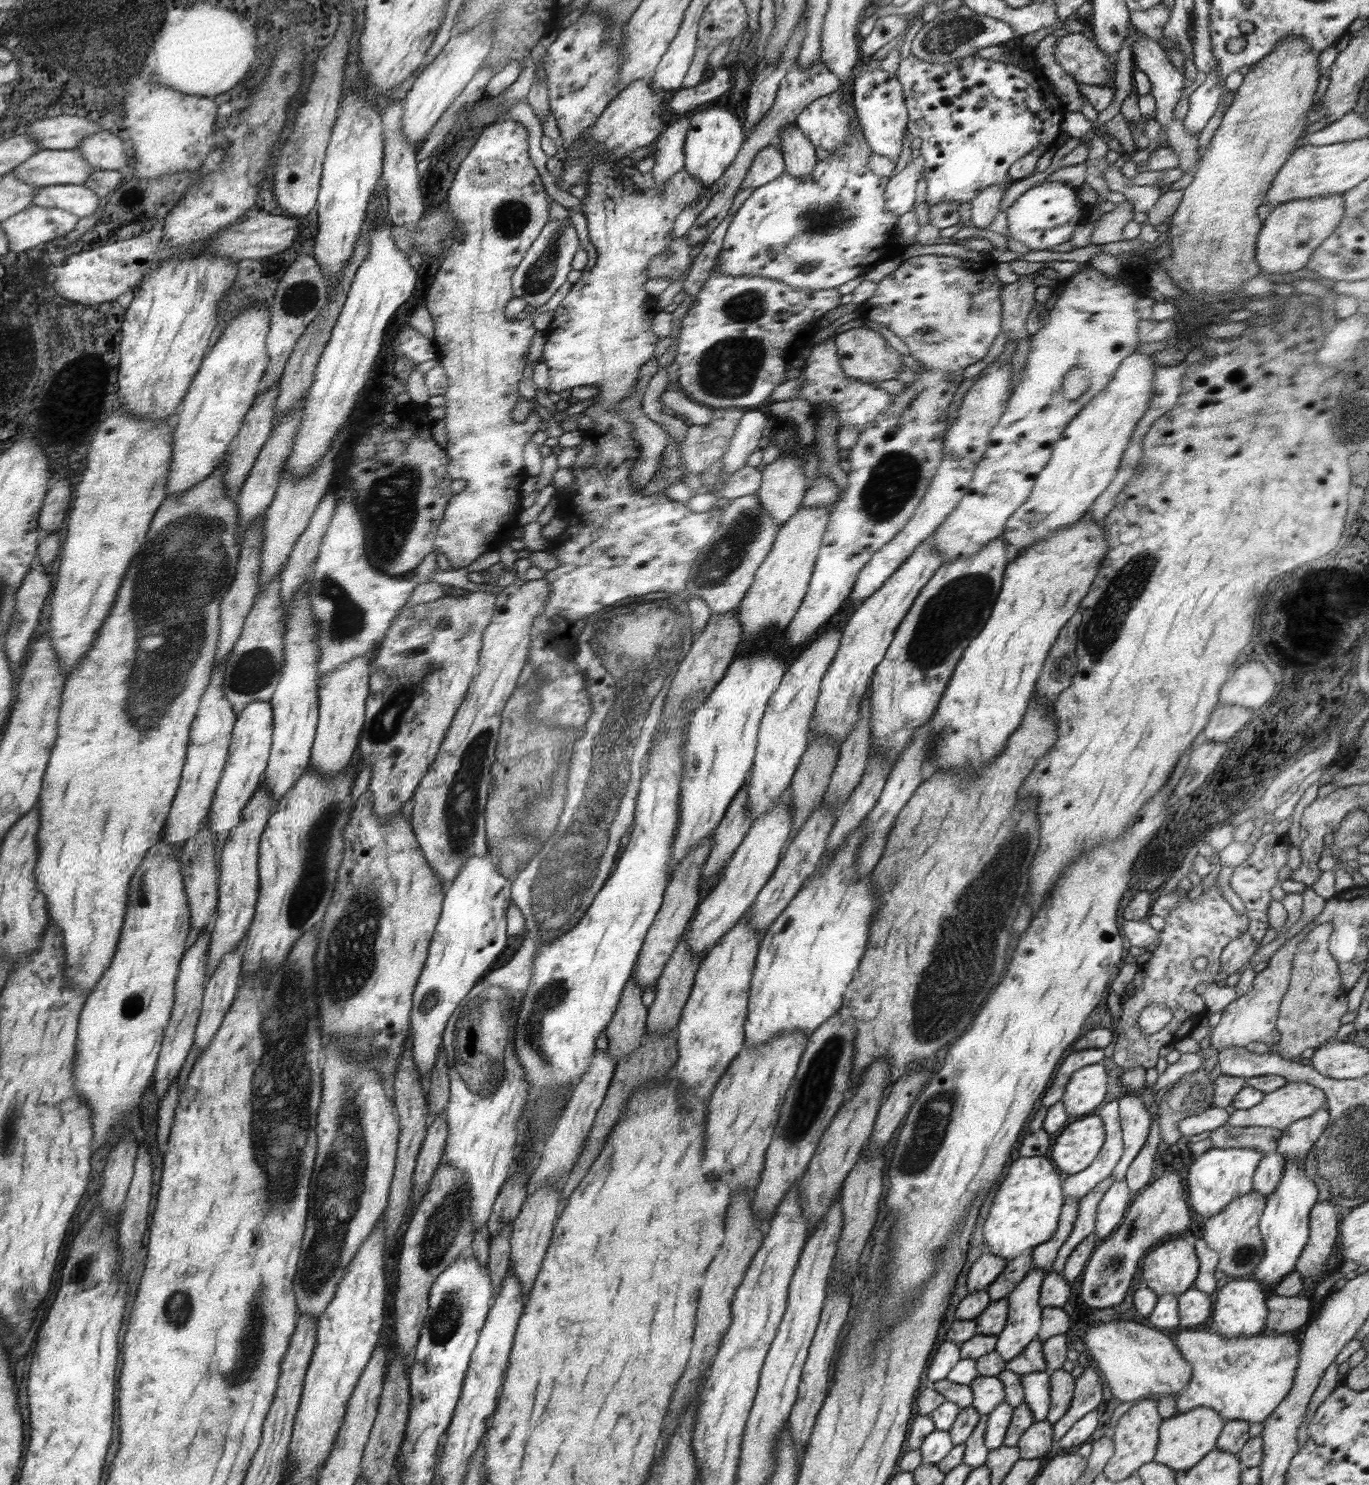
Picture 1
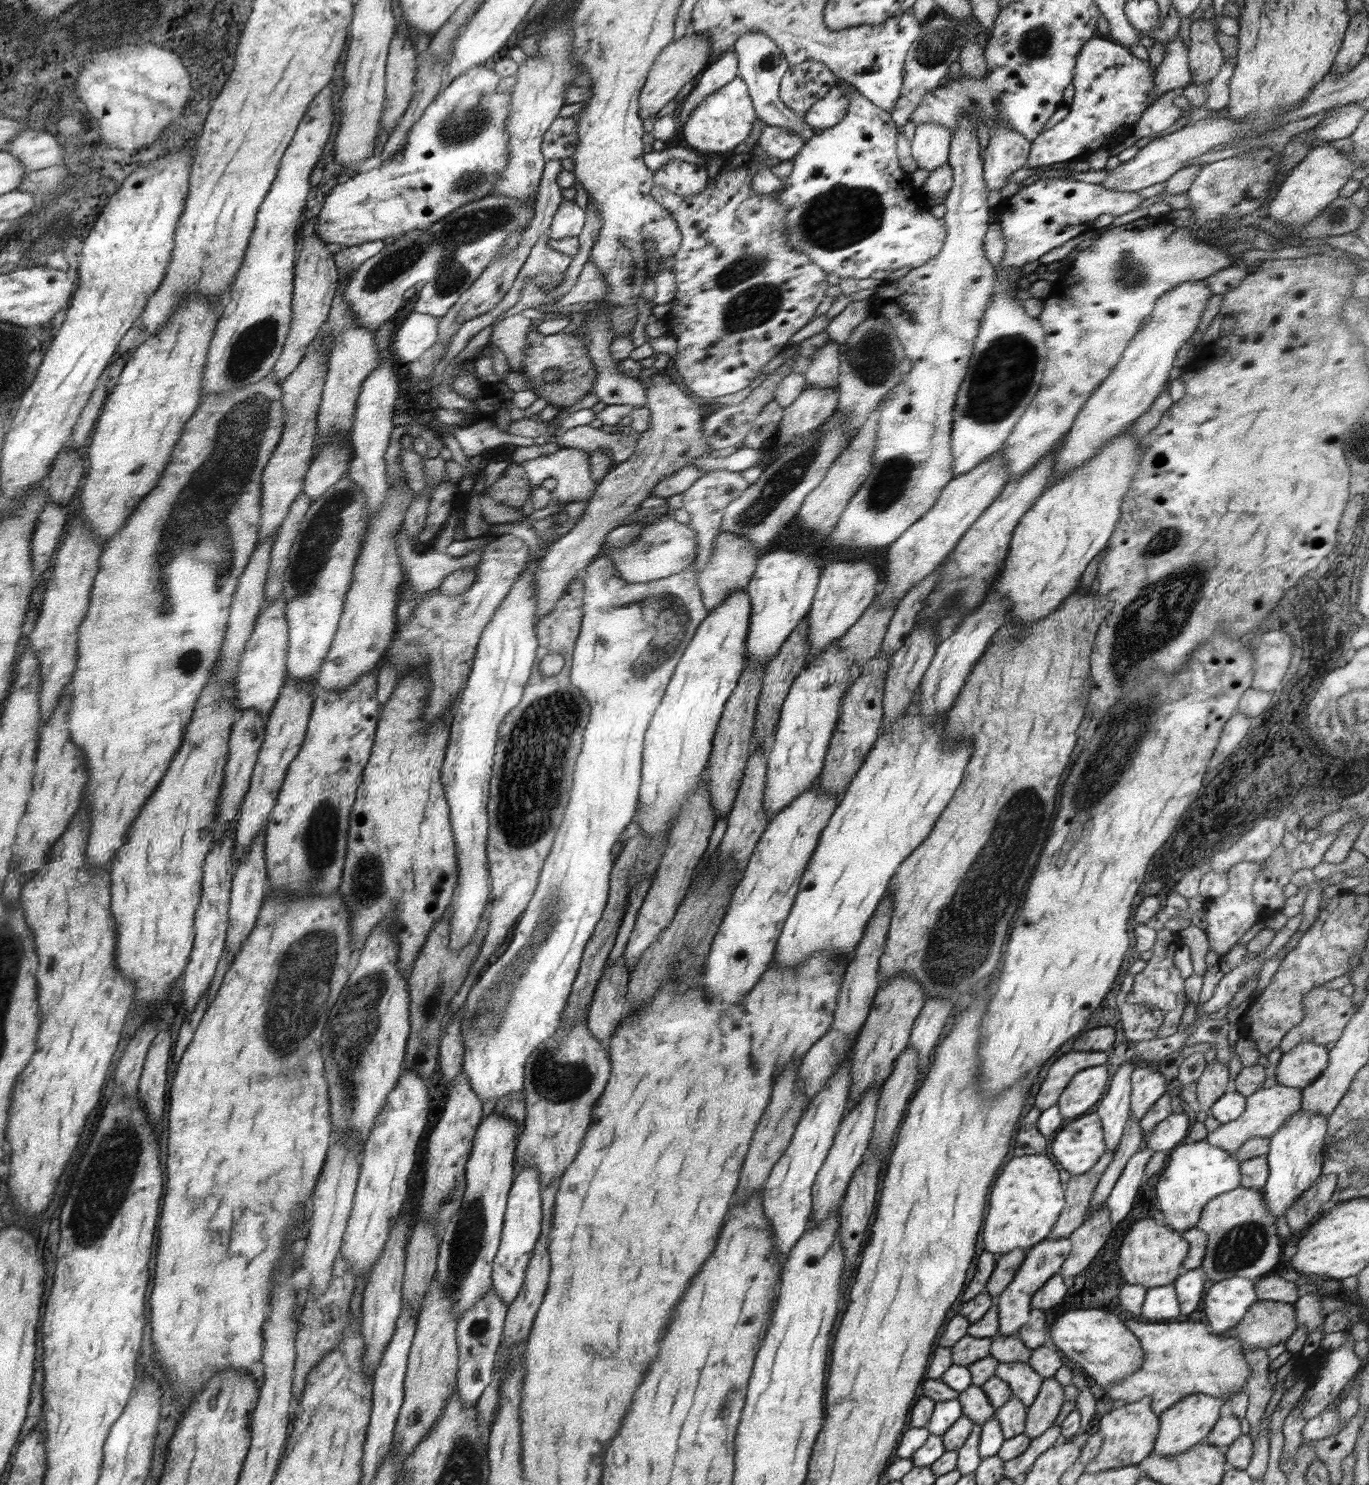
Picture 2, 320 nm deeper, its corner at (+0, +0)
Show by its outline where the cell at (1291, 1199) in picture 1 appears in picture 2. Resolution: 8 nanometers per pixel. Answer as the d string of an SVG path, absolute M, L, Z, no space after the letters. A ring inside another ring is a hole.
M1300 1109L1270 1137L1269 1152L1265 1155L1269 1176L1262 1190L1266 1208L1274 1218L1286 1216L1287 1208L1302 1192L1310 1190L1324 1172L1322 1144L1325 1144L1326 1131L1327 1118L1324 1115L1312 1115Z

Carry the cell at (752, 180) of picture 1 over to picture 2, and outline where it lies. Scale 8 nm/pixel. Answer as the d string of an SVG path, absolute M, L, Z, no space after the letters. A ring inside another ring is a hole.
M764 124L757 145L768 153L769 158L784 162L794 158L804 143L805 140L790 129Z

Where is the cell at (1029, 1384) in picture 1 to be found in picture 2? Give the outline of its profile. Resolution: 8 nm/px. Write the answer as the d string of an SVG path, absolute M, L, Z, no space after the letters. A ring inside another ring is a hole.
M998 1363L995 1375L1008 1384L1011 1393L1027 1407L1034 1402L1040 1392L1044 1378L1028 1363Z

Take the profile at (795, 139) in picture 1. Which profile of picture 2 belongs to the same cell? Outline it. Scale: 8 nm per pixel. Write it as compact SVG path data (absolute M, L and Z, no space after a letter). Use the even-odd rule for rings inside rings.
M748 32L738 37L732 50L737 54L739 77L747 84L757 118L766 125L779 126L798 133L805 141L814 136L816 130L805 122L791 108L788 108L779 97L779 84L783 74L791 67L778 45L762 32Z

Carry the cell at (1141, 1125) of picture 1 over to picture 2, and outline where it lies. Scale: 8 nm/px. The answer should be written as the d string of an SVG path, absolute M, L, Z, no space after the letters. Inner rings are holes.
M1136 1062L1131 1074L1131 1114L1138 1122L1166 1092L1166 1081L1158 1066Z

